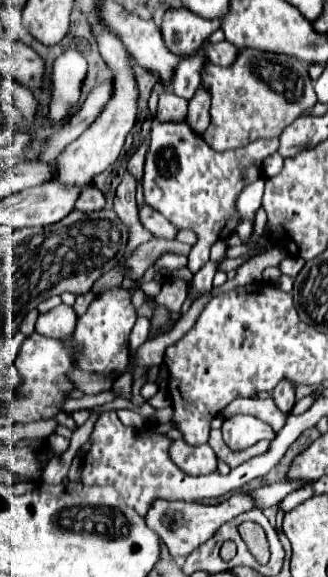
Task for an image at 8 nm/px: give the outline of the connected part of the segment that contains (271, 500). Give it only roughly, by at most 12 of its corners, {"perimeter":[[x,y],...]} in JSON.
{"perimeter":[[287,479],[249,491],[259,509],[281,503],[309,481]]}

